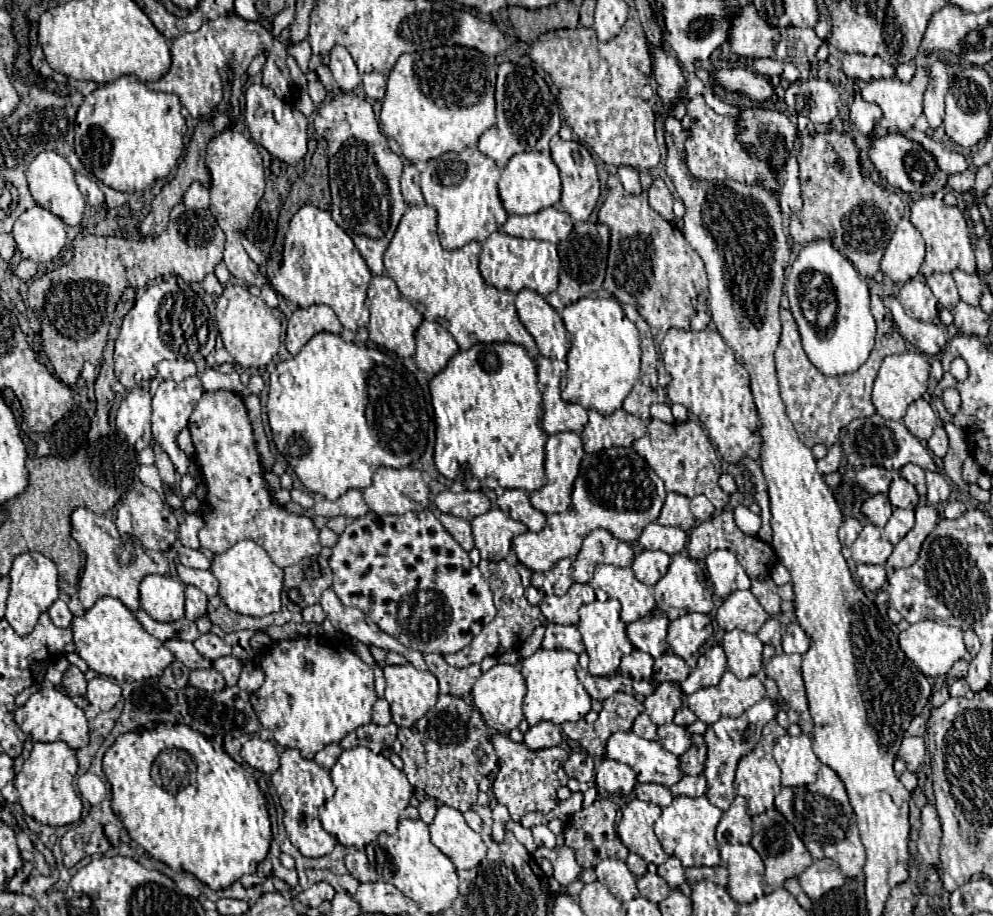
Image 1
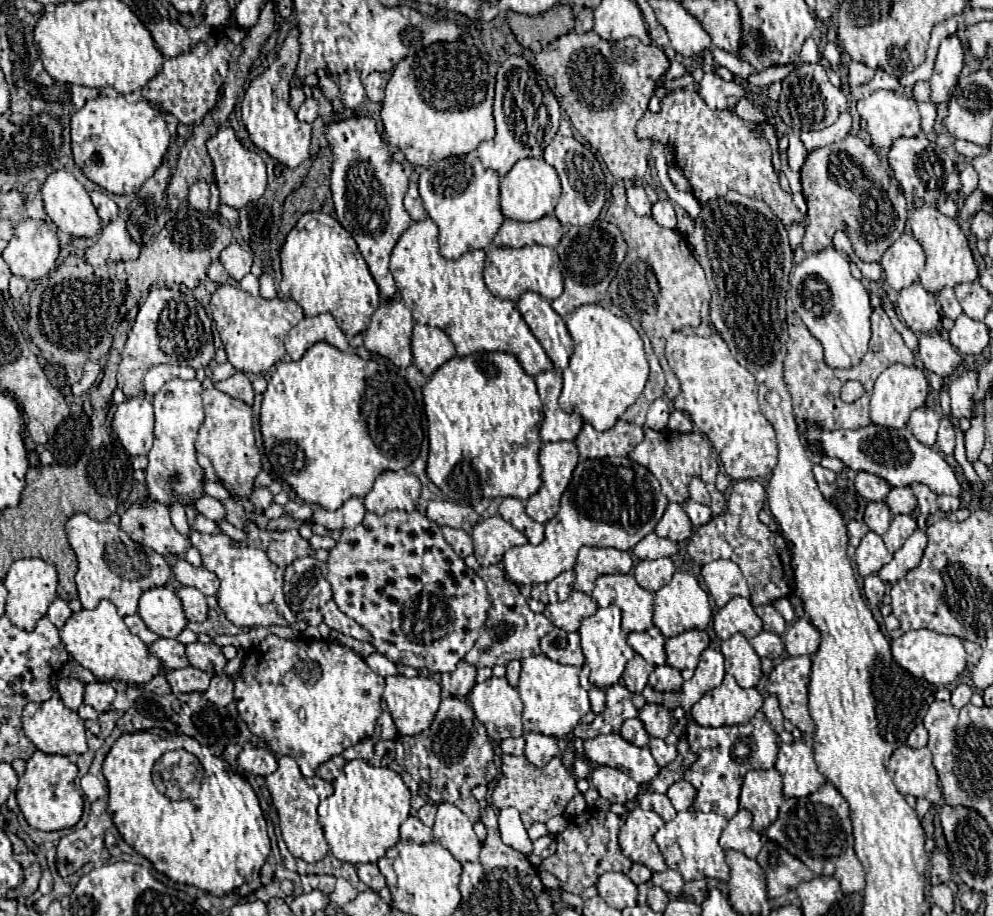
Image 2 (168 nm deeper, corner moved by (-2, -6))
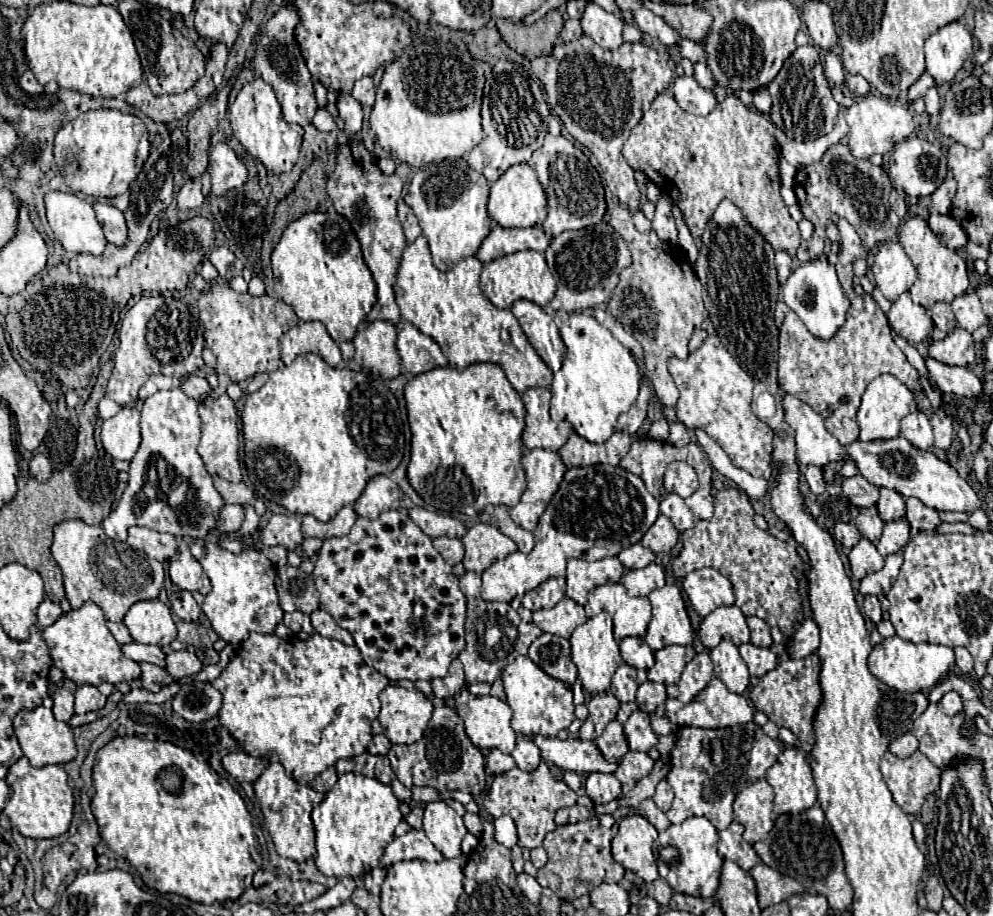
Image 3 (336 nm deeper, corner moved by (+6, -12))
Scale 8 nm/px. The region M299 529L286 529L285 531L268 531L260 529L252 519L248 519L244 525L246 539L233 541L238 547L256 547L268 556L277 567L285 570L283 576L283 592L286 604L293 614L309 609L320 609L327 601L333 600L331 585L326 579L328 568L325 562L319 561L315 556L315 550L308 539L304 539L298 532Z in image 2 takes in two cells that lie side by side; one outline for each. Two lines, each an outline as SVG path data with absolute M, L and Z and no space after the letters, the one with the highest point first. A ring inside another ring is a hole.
M252 519L244 525L246 539L233 541L238 547L256 547L268 556L277 567L286 570L288 565L308 556L315 556L315 550L308 539L304 539L299 529L286 529L285 531L268 531L260 529Z
M316 556L297 559L286 567L283 592L293 614L306 609L320 609L327 601L333 600L327 573L326 563L319 561Z

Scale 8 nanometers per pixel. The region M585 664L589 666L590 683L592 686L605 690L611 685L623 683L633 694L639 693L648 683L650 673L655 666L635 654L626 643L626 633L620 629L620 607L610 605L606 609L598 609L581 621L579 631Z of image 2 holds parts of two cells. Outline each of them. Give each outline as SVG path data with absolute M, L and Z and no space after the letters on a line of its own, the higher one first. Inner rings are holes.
M610 605L606 609L598 609L581 621L579 631L585 664L589 666L592 686L605 690L611 685L622 683L626 663L634 658L635 651L626 643L626 633L620 629L620 607Z
M635 654L634 658L626 663L622 683L633 694L639 693L646 687L650 673L654 668L655 666L647 663L642 656Z

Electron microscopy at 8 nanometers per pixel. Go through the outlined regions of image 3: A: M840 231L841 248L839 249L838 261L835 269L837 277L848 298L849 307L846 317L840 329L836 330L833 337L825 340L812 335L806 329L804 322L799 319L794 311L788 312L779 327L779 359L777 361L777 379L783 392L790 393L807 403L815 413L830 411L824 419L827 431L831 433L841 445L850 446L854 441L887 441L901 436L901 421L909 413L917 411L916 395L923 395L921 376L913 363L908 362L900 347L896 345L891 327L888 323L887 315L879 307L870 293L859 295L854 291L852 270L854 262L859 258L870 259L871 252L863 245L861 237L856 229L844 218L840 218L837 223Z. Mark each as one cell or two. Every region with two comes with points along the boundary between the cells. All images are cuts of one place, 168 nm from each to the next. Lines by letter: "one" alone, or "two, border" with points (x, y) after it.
A: two, border (915, 395), (890, 373), (876, 376), (865, 387), (860, 397), (856, 411), (858, 439)

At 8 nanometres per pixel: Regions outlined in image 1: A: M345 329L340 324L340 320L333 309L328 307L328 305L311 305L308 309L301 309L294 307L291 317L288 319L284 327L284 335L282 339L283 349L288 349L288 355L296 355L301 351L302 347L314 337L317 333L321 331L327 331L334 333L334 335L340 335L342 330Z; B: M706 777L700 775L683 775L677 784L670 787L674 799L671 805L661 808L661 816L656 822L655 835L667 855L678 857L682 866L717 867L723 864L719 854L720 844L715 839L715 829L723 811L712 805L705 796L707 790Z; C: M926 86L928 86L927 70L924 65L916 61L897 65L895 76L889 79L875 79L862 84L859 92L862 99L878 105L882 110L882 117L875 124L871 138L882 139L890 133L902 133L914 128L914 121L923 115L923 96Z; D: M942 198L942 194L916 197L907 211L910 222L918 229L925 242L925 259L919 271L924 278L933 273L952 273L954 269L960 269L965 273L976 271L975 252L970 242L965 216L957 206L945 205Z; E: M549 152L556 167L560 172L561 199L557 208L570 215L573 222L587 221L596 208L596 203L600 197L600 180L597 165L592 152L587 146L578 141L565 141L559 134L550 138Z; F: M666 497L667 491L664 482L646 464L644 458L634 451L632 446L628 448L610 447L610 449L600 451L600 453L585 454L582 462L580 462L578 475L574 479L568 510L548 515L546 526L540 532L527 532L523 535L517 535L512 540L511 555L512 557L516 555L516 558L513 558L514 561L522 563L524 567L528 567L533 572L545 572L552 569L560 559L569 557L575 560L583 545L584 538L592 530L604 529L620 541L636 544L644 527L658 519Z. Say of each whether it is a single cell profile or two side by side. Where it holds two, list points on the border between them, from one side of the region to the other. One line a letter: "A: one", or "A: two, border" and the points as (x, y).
A: one
B: two, border (704, 795), (678, 795), (674, 797)
C: two, border (918, 64), (913, 76), (907, 82), (904, 83), (897, 76), (894, 76)
D: one
E: one
F: one

